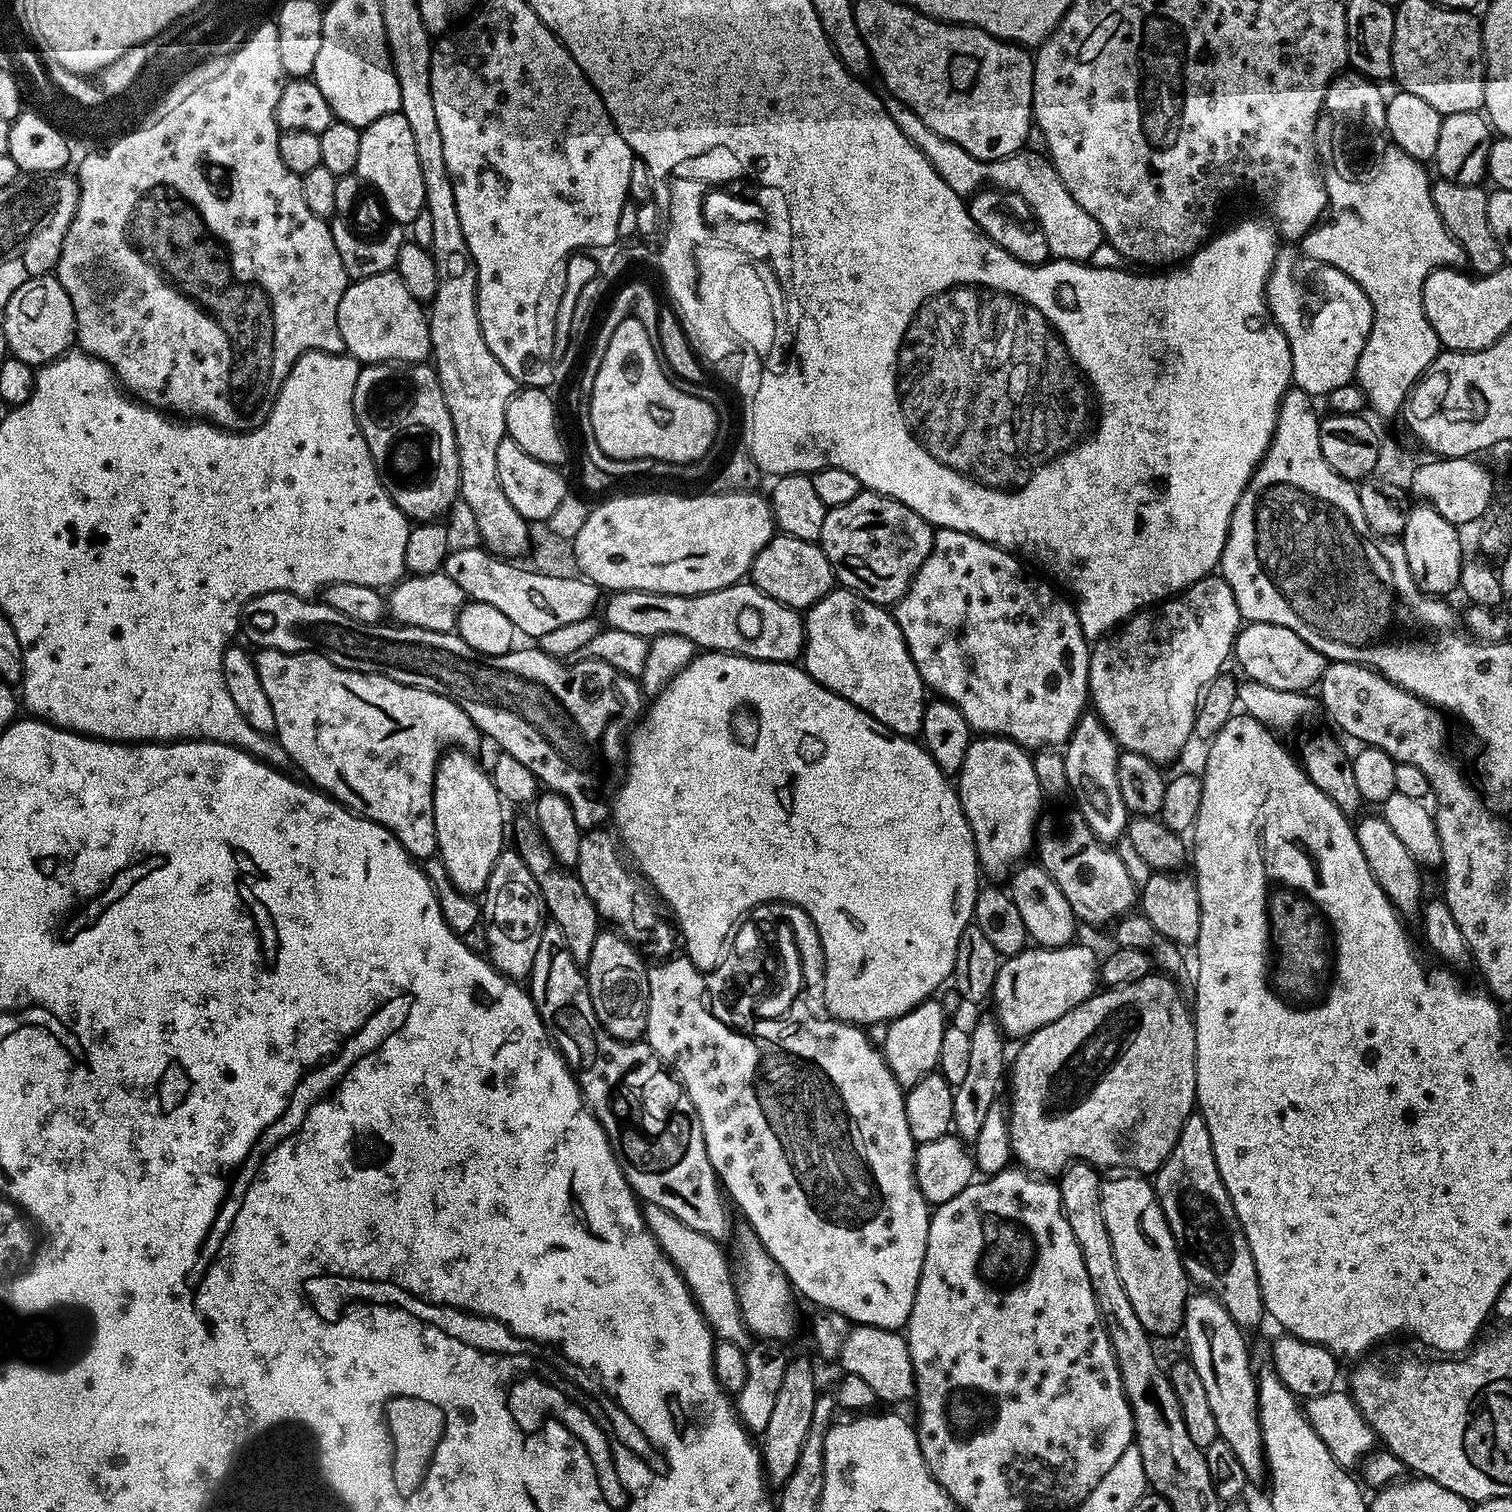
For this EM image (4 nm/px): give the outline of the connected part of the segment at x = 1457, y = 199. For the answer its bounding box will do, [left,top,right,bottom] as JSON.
[1432,179,1504,276]

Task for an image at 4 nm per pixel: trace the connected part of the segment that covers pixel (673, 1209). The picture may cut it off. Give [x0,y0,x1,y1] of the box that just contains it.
[636,1118,734,1242]

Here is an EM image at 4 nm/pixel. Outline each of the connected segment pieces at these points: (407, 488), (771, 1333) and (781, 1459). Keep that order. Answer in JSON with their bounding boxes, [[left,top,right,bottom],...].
[[354,363,460,522],[731,1226,796,1342],[762,1355,817,1486]]

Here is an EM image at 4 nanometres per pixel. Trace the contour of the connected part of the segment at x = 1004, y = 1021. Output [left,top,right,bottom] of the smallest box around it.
[990,942,1098,1038]

